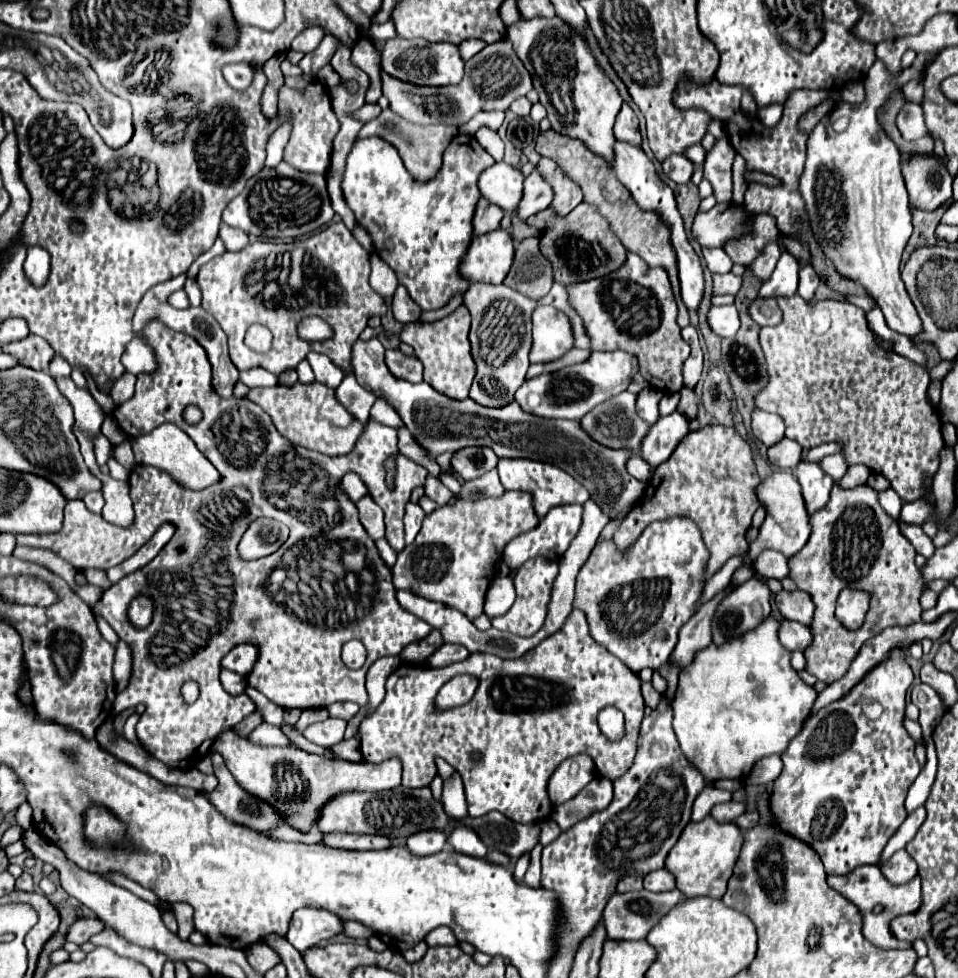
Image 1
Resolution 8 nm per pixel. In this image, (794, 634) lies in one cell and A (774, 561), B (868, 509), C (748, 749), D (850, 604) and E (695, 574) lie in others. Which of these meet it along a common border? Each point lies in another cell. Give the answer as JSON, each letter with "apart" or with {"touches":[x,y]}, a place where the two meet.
{"A":"apart","B":{"touches":[812,638]},"C":{"touches":[780,641]},"D":"apart","E":"apart"}

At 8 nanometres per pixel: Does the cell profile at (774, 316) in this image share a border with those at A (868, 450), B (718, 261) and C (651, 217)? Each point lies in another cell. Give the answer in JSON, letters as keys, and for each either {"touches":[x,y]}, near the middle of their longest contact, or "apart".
{"A":{"touches":[782,315]},"B":"apart","C":"apart"}

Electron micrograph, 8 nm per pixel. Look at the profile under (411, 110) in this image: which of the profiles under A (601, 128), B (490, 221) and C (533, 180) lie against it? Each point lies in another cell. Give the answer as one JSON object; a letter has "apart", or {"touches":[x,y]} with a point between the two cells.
{"A":{"touches":[521,61]},"B":"apart","C":"apart"}

